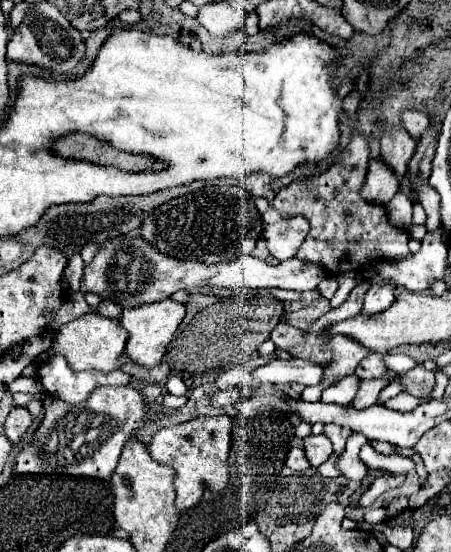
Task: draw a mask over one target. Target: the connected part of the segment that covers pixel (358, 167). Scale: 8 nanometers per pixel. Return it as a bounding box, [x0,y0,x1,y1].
[274,132,410,276]

